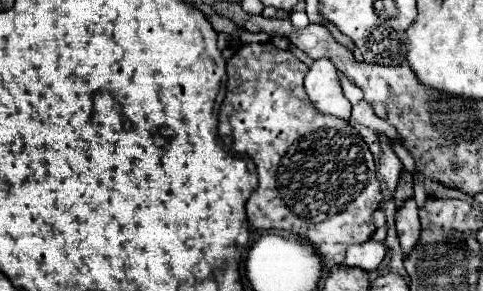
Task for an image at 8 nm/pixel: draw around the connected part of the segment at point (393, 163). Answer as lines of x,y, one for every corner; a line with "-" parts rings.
381,136
379,138
379,144
381,144
381,158
379,158
379,174
387,186
387,192
393,194
395,192
395,186
397,186
397,180
399,180
399,174
403,170
403,164
401,160
397,158
397,154
393,152
393,148
385,142
385,138

